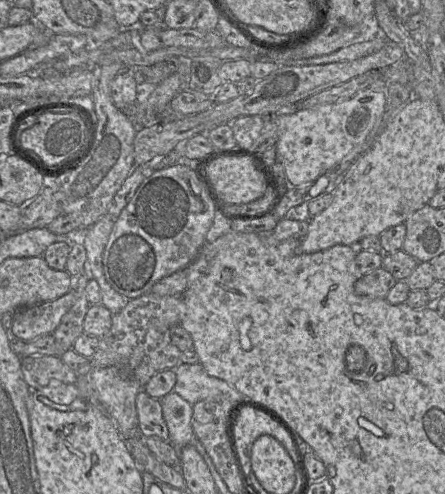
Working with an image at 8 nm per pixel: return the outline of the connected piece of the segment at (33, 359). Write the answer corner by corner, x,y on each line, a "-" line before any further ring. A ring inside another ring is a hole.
31,355
22,357
21,371
31,390
51,383
74,384
78,375
61,360
60,356

